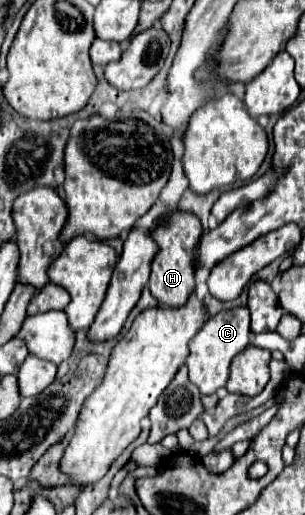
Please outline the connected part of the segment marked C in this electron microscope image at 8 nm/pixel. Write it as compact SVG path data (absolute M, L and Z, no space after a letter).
M234 307L228 311L220 311L202 325L202 329L190 341L190 355L186 361L190 369L190 381L200 389L202 395L216 393L220 387L226 385L230 363L240 351L248 347L248 335L250 335L248 307Z

